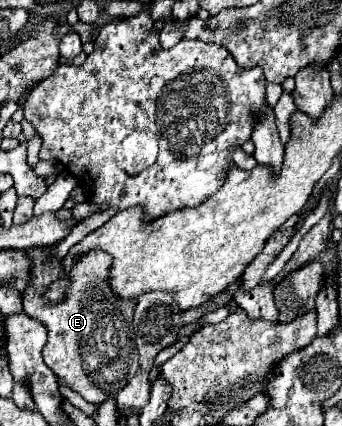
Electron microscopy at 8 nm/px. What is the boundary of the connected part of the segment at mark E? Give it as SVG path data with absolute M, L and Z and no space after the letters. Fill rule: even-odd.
M44 250L34 256L32 284L24 294L24 312L46 326L48 342L42 350L46 366L66 382L68 388L78 392L90 404L102 404L110 396L116 396L138 370L138 352L132 334L132 314L135 302L116 298L106 284L110 256L104 252L90 252L80 258L72 268L72 284L66 292L66 300L60 304L46 304L40 296L60 276L62 264L46 266L50 258Z

